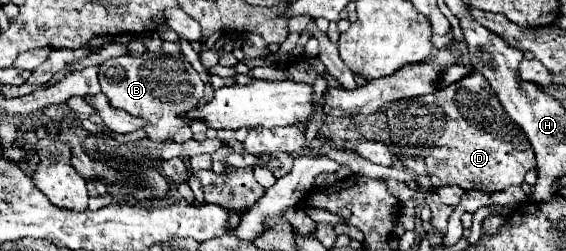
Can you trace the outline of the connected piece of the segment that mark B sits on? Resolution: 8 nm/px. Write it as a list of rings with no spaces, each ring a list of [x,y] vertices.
[[[144,52],[136,58],[110,58],[100,66],[98,78],[110,104],[136,118],[142,118],[146,122],[144,132],[154,142],[164,142],[180,128],[192,126],[194,122],[190,122],[190,118],[182,118],[182,114],[188,114],[194,106],[202,104],[204,82],[182,54]]]

